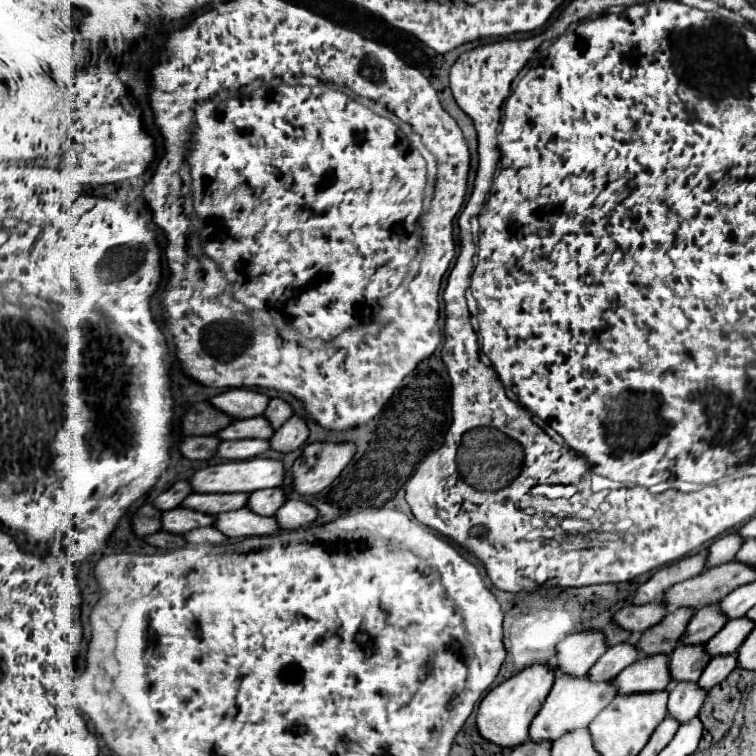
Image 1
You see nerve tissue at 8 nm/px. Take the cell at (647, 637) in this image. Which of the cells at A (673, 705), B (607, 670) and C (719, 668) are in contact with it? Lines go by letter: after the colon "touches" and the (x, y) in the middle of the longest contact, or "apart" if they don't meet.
A: apart
B: touches (635, 646)
C: apart

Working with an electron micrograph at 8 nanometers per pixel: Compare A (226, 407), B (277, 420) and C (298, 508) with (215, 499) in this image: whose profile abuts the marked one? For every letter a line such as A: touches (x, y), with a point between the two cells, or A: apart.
A: apart
B: apart
C: apart

